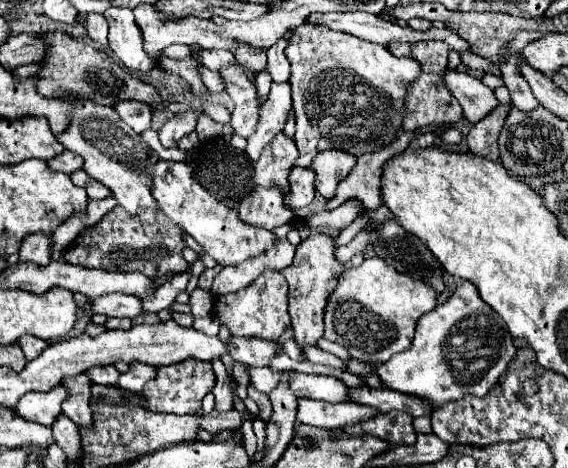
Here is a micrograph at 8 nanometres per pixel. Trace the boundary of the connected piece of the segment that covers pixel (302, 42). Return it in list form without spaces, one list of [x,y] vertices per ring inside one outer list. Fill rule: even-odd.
[[[303,23],[295,29],[287,49],[287,59],[291,61],[291,77],[293,85],[293,111],[297,119],[295,145],[299,147],[299,159],[295,165],[311,167],[317,153],[327,149],[345,151],[349,155],[365,155],[375,149],[391,145],[403,129],[405,115],[405,95],[407,85],[413,83],[421,75],[421,65],[409,57],[395,57],[387,45],[371,43],[349,33],[331,31],[323,25]]]

